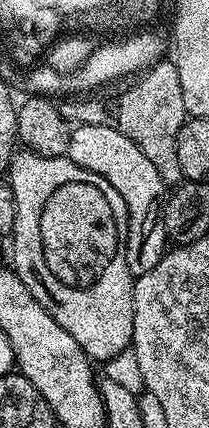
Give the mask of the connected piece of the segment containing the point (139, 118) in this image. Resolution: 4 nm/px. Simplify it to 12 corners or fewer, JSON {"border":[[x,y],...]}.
{"border":[[176,62],[110,99],[65,97],[70,125],[131,137],[167,185],[183,179]]}

